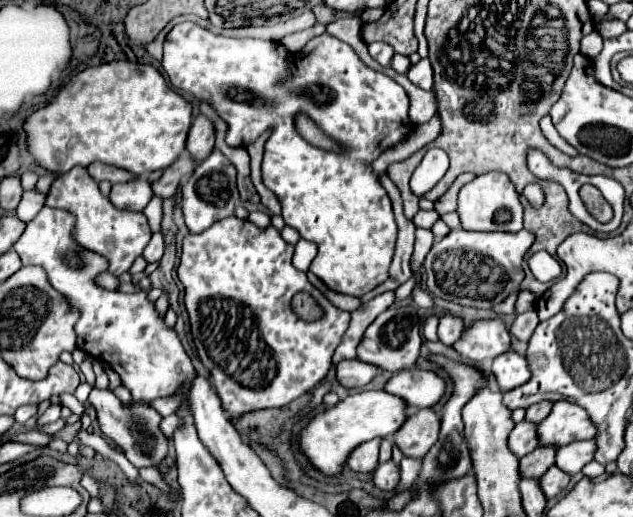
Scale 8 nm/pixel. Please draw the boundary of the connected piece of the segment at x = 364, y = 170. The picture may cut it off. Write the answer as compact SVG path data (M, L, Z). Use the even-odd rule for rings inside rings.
M190 21L176 25L168 33L162 67L176 89L192 93L200 101L208 101L218 111L228 123L226 143L230 147L246 147L268 129L272 131L264 145L264 185L276 193L286 225L294 227L302 239L318 245L318 255L310 265L310 271L318 279L330 289L354 297L362 297L386 281L396 251L398 225L390 199L378 177L372 173L370 163L388 149L404 143L414 131L408 115L410 99L396 81L364 65L350 45L328 33L314 37L306 47L290 53L282 43L220 37ZM300 113L306 113L326 137L346 147L346 151L334 153L306 141L296 129L296 115Z

